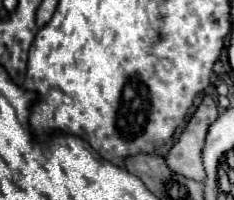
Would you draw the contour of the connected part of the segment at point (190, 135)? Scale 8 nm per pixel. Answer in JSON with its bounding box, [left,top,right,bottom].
[166,95,218,181]

